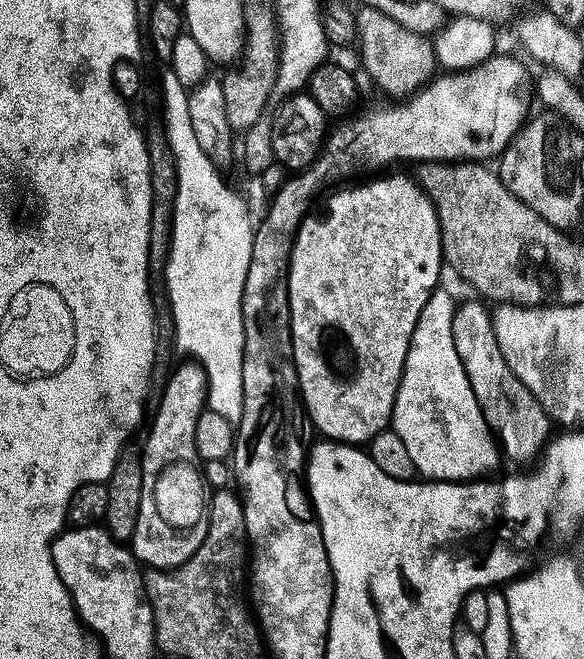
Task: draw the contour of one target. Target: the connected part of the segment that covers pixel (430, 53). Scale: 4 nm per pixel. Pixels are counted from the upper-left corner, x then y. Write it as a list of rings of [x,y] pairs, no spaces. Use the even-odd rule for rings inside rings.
[[[361,7],[357,20],[358,57],[363,64],[363,71],[388,96],[411,98],[417,92],[428,87],[438,72],[436,50],[433,41],[427,36],[419,36],[406,26],[398,26],[386,14],[373,8]]]

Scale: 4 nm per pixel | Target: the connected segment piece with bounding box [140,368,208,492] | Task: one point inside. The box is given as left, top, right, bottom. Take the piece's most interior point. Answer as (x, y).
(172, 440)

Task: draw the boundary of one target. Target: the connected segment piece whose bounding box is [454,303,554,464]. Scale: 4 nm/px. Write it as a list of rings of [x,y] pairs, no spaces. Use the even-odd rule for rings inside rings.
[[[461,303],[457,307],[454,344],[457,346],[458,358],[462,358],[466,378],[470,378],[474,398],[478,398],[484,423],[494,430],[503,455],[509,456],[516,464],[524,464],[531,456],[539,457],[548,447],[554,421],[540,405],[538,398],[534,398],[532,391],[514,374],[514,370],[510,370],[506,358],[502,358],[502,350],[492,326],[492,315],[489,309],[483,308],[483,303],[480,304]]]

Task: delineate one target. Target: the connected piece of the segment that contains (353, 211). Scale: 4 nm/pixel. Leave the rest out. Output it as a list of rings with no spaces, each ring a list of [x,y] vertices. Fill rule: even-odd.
[[[411,175],[384,176],[365,188],[348,188],[345,192],[336,192],[328,200],[328,209],[321,220],[309,218],[304,221],[300,232],[292,243],[292,265],[288,267],[288,314],[290,317],[290,353],[294,361],[298,392],[302,397],[302,404],[308,407],[308,416],[312,424],[321,432],[323,439],[337,444],[351,444],[353,446],[368,446],[374,438],[389,431],[392,423],[400,379],[404,376],[406,358],[410,350],[414,330],[422,318],[422,310],[426,302],[430,302],[433,292],[441,287],[440,271],[445,271],[446,261],[442,234],[436,207],[430,198],[420,189],[419,184]]]

